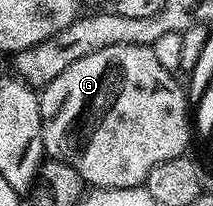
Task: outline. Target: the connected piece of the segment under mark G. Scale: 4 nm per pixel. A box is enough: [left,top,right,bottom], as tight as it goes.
[39,45,193,189]

